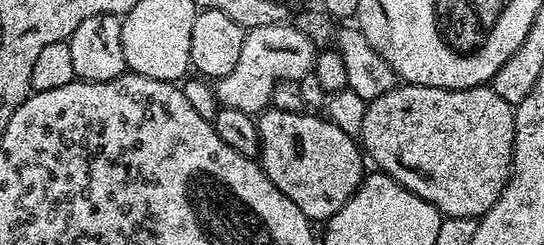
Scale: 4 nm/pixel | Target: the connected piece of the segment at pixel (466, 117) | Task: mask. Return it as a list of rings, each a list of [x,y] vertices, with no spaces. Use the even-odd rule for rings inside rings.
[[[404,82],[390,89],[386,94],[382,94],[382,98],[374,98],[373,100],[367,101],[367,105],[366,118],[362,120],[360,135],[358,137],[367,159],[371,163],[373,160],[376,163],[373,165],[379,171],[385,172],[390,178],[394,178],[399,184],[406,186],[406,190],[418,194],[418,198],[426,198],[426,202],[430,202],[430,206],[434,206],[440,211],[441,217],[447,218],[453,216],[454,218],[470,218],[471,220],[476,220],[484,216],[486,210],[490,210],[490,206],[494,206],[494,202],[498,202],[498,198],[502,194],[505,186],[508,185],[512,175],[512,152],[514,151],[514,122],[516,121],[516,113],[513,105],[506,103],[502,98],[498,98],[498,94],[494,94],[491,86],[446,90],[445,88],[435,88],[434,86],[422,86],[421,84]]]

